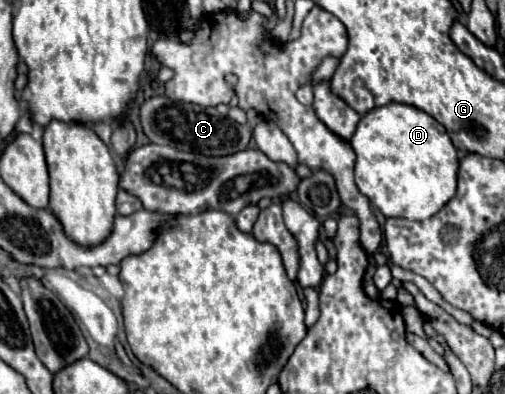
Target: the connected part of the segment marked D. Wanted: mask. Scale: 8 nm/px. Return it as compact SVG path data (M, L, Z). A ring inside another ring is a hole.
M404 103L376 107L360 119L350 145L356 153L356 185L384 217L422 221L438 213L456 193L456 147L446 129L422 109Z

